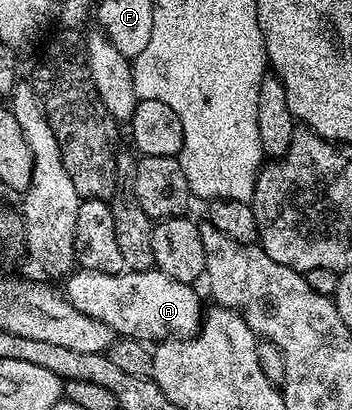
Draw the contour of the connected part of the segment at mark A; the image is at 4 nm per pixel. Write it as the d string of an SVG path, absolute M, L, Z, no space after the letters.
M155 267L141 273L125 271L114 275L77 268L62 285L64 296L78 311L106 323L121 338L143 343L195 337L199 333L202 308L194 290L192 285L170 279Z

